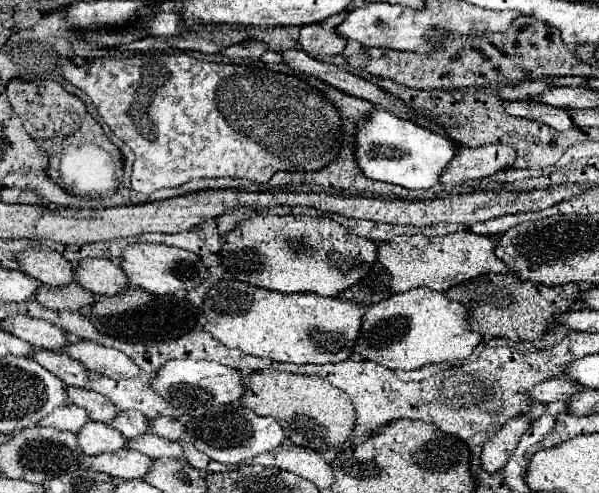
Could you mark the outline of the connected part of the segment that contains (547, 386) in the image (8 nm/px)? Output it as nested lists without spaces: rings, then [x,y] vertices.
[[[553,378],[553,380],[541,382],[533,390],[529,390],[529,400],[531,402],[543,402],[543,404],[549,404],[555,400],[565,402],[577,390],[581,390],[581,386],[577,382],[567,380],[567,378]]]

